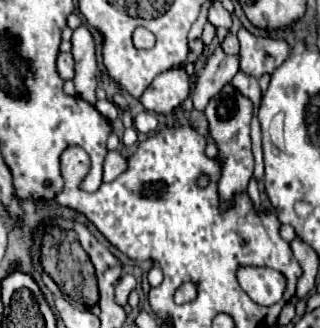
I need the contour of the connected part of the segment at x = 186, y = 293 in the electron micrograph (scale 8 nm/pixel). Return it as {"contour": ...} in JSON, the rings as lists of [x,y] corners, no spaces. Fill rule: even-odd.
{"contour":[[[186,282],[176,290],[174,302],[176,304],[186,304],[186,302],[190,302],[190,300],[196,298],[196,292],[198,292],[198,286],[192,282]]]}

